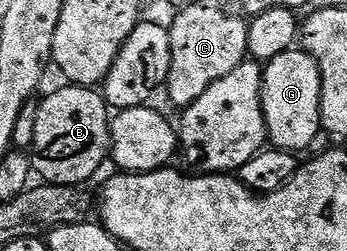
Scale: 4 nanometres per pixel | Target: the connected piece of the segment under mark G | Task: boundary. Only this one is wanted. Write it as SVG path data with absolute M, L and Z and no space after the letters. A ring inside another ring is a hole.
M295 47L284 51L284 55L276 55L276 59L265 62L262 70L262 114L266 120L266 136L269 144L275 149L286 149L289 153L298 155L301 154L301 149L306 149L314 140L317 139L318 133L323 132L322 127L322 76L320 75L320 67L318 61L313 55L307 53L305 49L301 47Z

